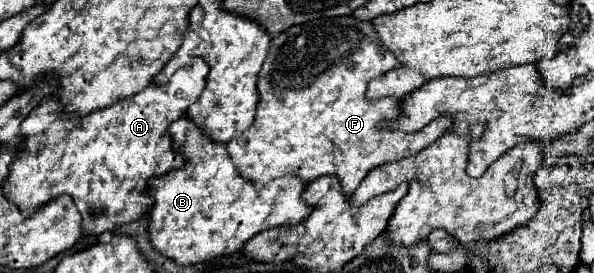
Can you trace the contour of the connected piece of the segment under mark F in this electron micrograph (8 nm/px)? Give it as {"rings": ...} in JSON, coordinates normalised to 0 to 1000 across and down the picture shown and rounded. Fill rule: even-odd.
{"rings":[[[591,59],[574,66],[540,66],[487,103],[456,139],[453,198],[433,286],[436,388],[423,469],[382,527],[382,564],[402,637],[426,674],[449,674],[460,652],[497,637],[513,674],[537,645],[567,645],[574,667],[574,703],[581,718],[594,711],[604,667],[635,608],[662,586],[689,579],[709,557],[715,535],[729,527],[759,462],[759,432],[739,425],[732,447],[719,454],[699,491],[682,491],[675,476],[635,476],[635,454],[665,440],[672,418],[672,359],[618,366],[618,308],[628,286],[668,249],[672,227],[658,190],[638,176],[635,117],[625,81],[604,81]]]}

